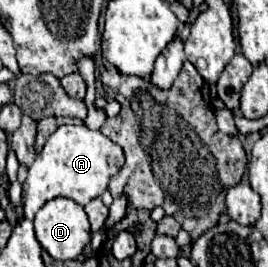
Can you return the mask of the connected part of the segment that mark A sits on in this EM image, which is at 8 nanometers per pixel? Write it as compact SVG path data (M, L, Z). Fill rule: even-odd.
M64 125L58 127L48 139L44 149L36 155L28 169L26 183L22 185L22 205L24 217L34 219L36 211L50 199L66 197L78 205L86 205L90 199L102 195L108 179L122 167L124 155L118 145L114 145L100 131L92 131L86 125Z

